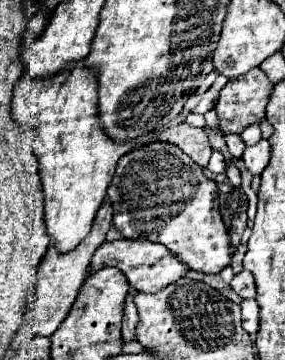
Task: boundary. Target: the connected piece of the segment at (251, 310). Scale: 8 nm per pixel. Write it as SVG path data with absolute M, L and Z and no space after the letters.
M255 299L241 303L241 315L243 315L243 329L253 337L259 329L259 305Z

